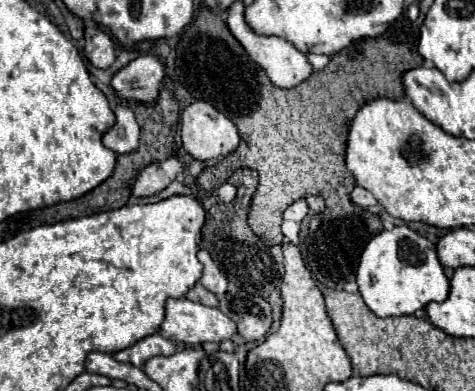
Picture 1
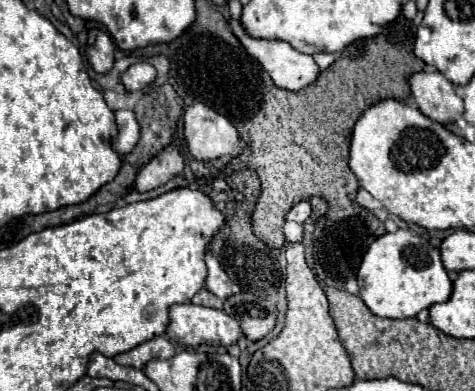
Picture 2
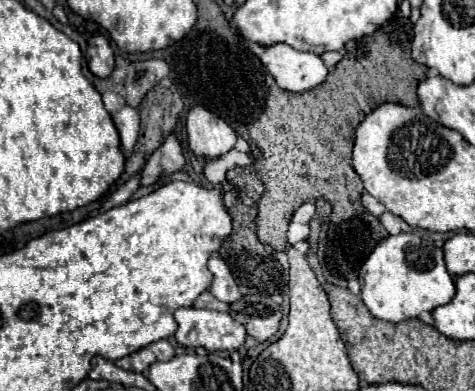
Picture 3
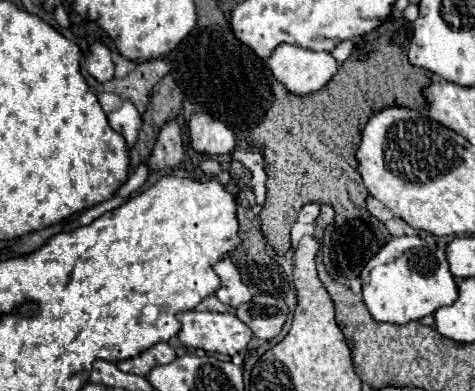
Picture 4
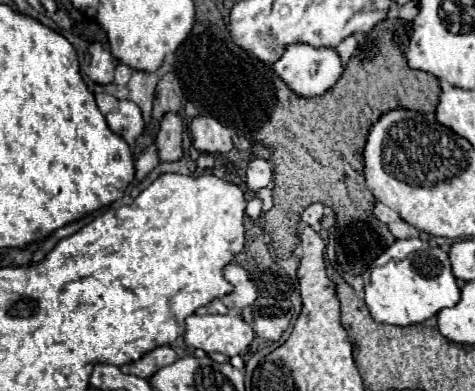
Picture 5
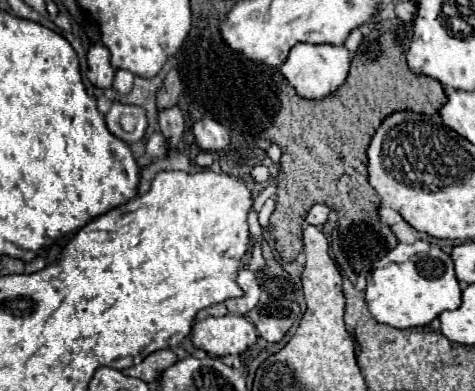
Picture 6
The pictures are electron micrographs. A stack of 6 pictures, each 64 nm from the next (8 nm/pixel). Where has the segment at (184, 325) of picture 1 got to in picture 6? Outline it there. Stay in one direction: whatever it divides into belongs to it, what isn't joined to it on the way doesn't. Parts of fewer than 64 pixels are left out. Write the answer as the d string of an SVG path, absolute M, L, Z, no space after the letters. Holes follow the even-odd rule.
M226 314L222 318L206 318L194 322L192 342L206 350L210 356L228 356L242 354L258 340L256 326L246 316Z

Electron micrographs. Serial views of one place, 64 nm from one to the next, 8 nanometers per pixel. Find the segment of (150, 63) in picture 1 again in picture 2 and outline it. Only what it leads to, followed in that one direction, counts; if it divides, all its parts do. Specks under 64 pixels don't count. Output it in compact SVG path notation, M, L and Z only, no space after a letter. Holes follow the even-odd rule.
M140 62L140 64L130 66L130 68L122 74L122 84L124 84L126 90L130 90L130 92L142 92L148 84L152 84L154 76L156 76L154 66L146 64L146 62Z

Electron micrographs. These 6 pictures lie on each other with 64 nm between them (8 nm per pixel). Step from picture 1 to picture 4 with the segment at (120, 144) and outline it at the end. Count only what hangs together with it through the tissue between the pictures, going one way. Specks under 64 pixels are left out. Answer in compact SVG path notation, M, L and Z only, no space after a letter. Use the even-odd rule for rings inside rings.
M126 100L120 110L108 114L108 122L118 134L126 138L126 144L132 148L138 138L138 130L142 126L142 116L138 114L136 106L130 100Z

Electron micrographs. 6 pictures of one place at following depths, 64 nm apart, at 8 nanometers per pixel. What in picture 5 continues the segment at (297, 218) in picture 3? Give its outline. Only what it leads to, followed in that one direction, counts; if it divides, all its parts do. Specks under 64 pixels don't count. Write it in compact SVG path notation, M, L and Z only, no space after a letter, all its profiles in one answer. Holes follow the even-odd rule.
M312 204L310 208L306 208L302 212L302 222L306 222L308 226L316 226L324 216L324 206L322 204Z

